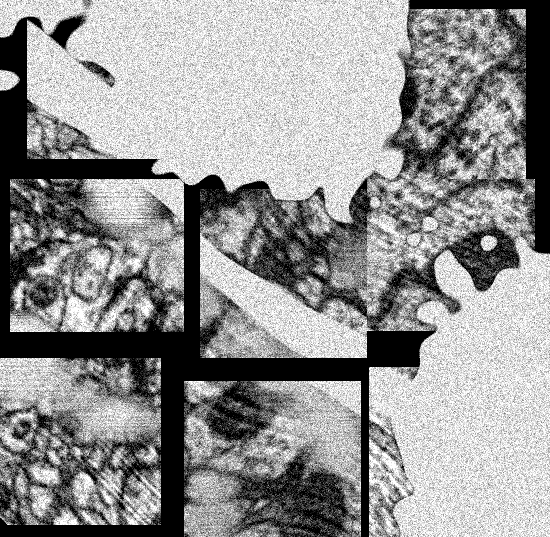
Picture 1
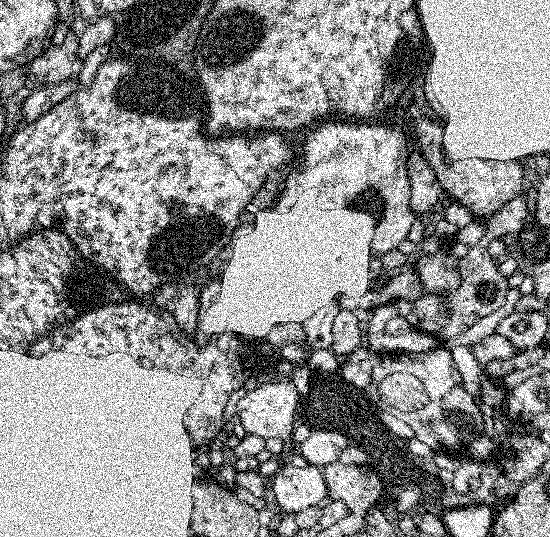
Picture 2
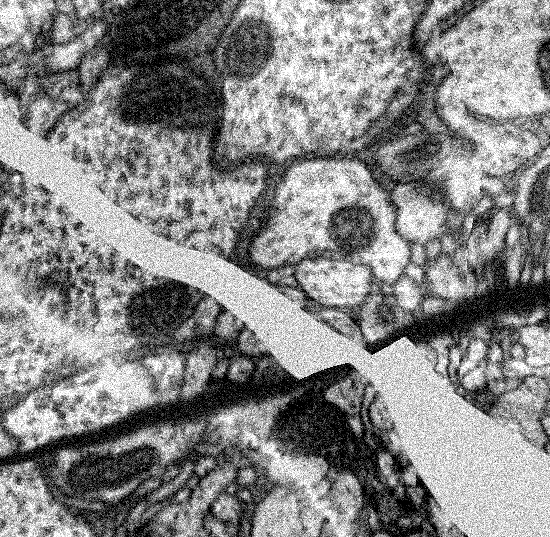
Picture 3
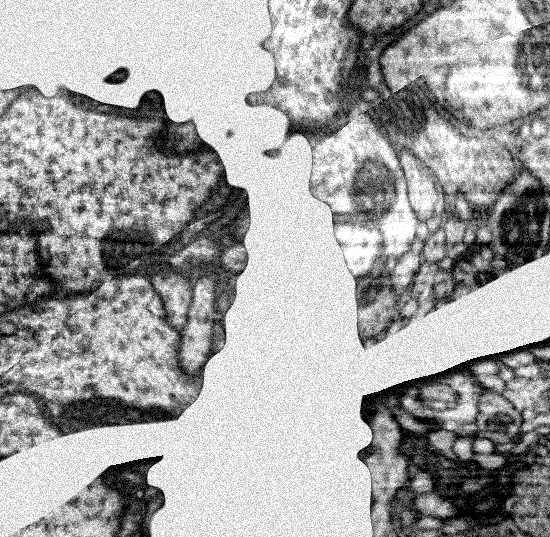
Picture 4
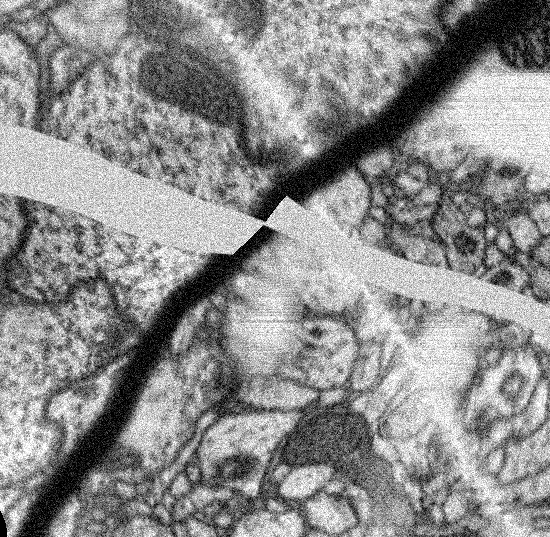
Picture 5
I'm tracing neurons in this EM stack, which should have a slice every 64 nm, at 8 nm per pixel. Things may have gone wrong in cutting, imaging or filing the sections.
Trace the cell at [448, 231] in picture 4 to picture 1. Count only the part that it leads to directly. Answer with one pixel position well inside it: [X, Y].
[122, 451]

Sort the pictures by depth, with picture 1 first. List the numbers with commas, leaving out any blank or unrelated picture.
1, 2, 5, 3, 4

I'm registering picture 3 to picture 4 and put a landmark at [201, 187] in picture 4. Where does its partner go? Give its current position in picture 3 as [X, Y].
[238, 208]

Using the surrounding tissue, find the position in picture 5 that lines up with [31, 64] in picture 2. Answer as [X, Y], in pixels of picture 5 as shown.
[48, 17]

